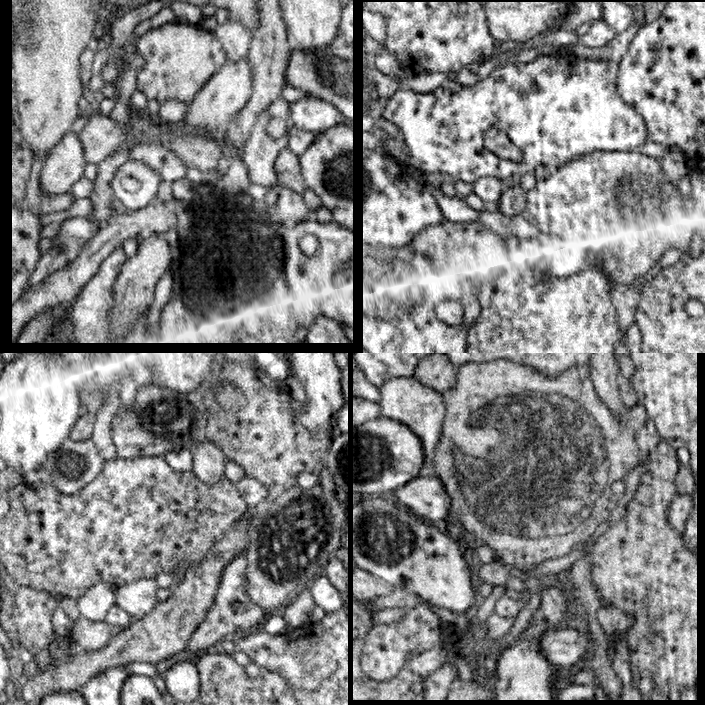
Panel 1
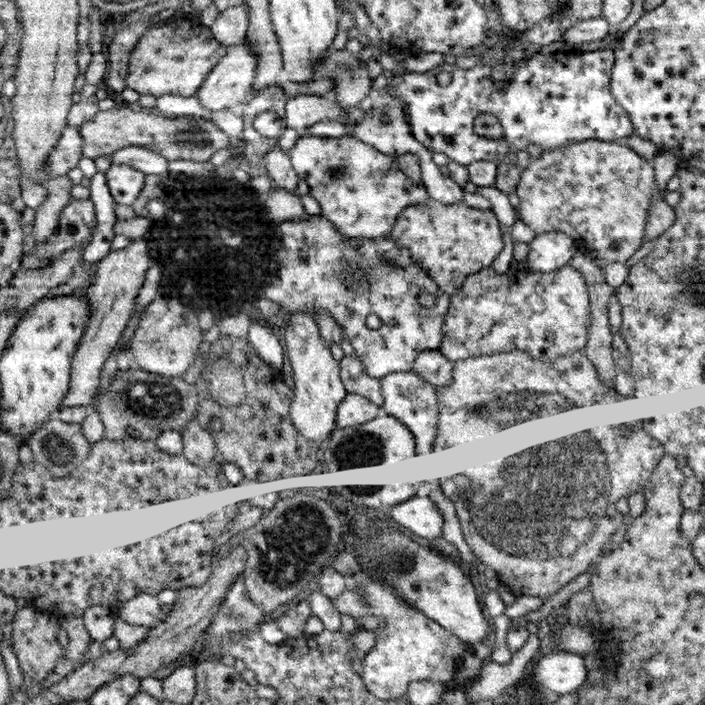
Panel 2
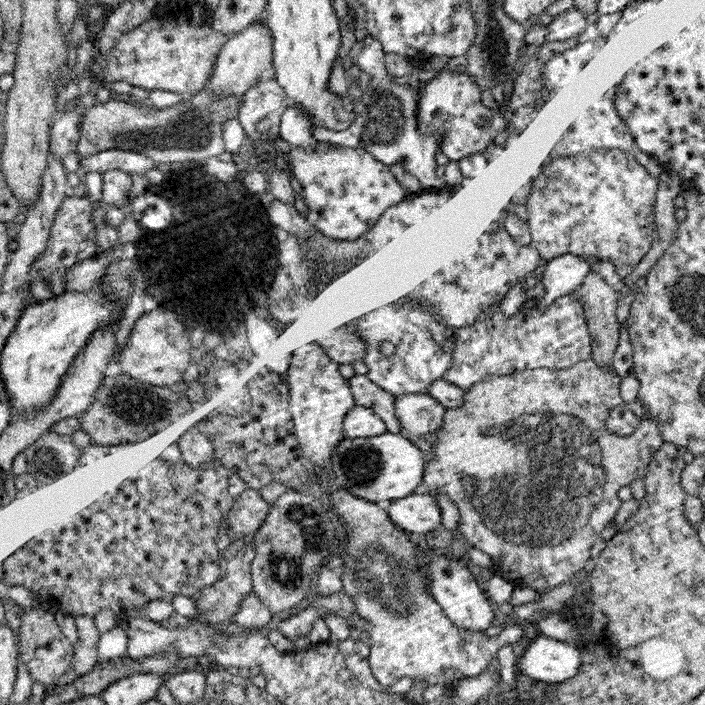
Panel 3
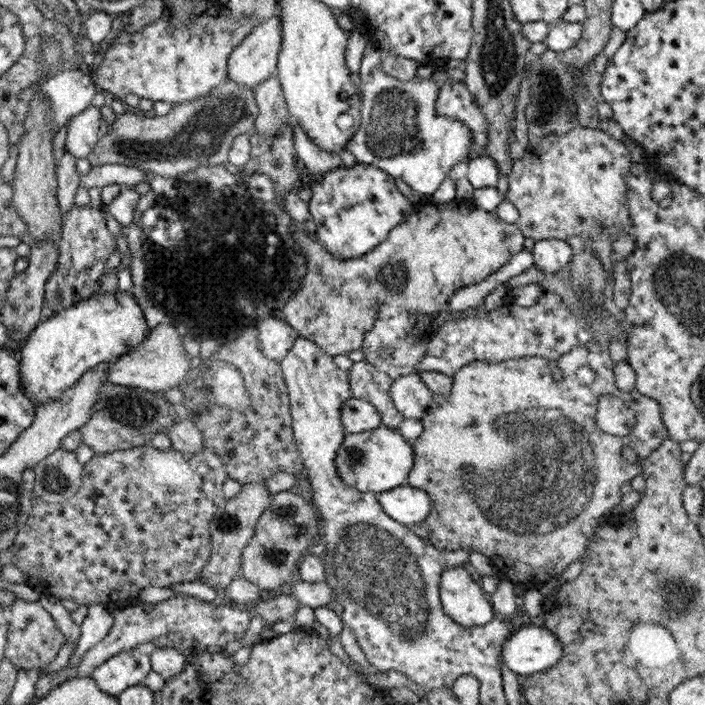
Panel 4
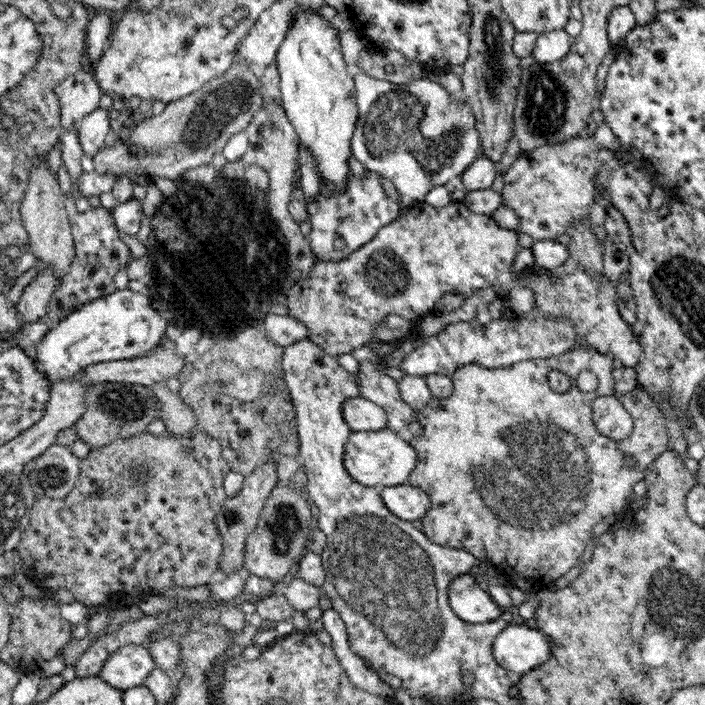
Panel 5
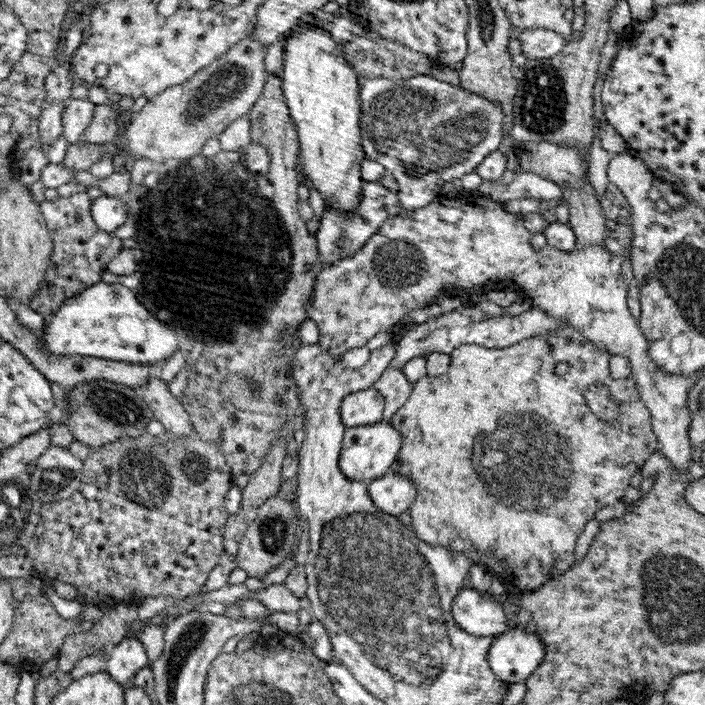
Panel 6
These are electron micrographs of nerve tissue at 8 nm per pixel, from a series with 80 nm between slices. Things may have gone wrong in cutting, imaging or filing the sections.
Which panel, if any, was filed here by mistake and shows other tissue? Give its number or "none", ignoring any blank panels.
none

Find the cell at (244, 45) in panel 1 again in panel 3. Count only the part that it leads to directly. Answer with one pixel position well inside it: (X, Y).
(235, 14)

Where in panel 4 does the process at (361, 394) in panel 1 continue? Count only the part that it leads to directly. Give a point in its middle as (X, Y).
(369, 384)

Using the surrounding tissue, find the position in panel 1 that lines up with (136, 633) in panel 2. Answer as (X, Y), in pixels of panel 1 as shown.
(134, 618)

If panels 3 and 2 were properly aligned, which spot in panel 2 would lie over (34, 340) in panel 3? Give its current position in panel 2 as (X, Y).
(39, 330)

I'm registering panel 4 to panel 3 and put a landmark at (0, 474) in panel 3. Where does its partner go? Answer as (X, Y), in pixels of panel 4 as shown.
(10, 487)

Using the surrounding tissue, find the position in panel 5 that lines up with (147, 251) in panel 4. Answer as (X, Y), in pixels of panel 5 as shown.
(152, 255)

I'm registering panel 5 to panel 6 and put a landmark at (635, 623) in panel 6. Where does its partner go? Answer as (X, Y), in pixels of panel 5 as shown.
(629, 637)

